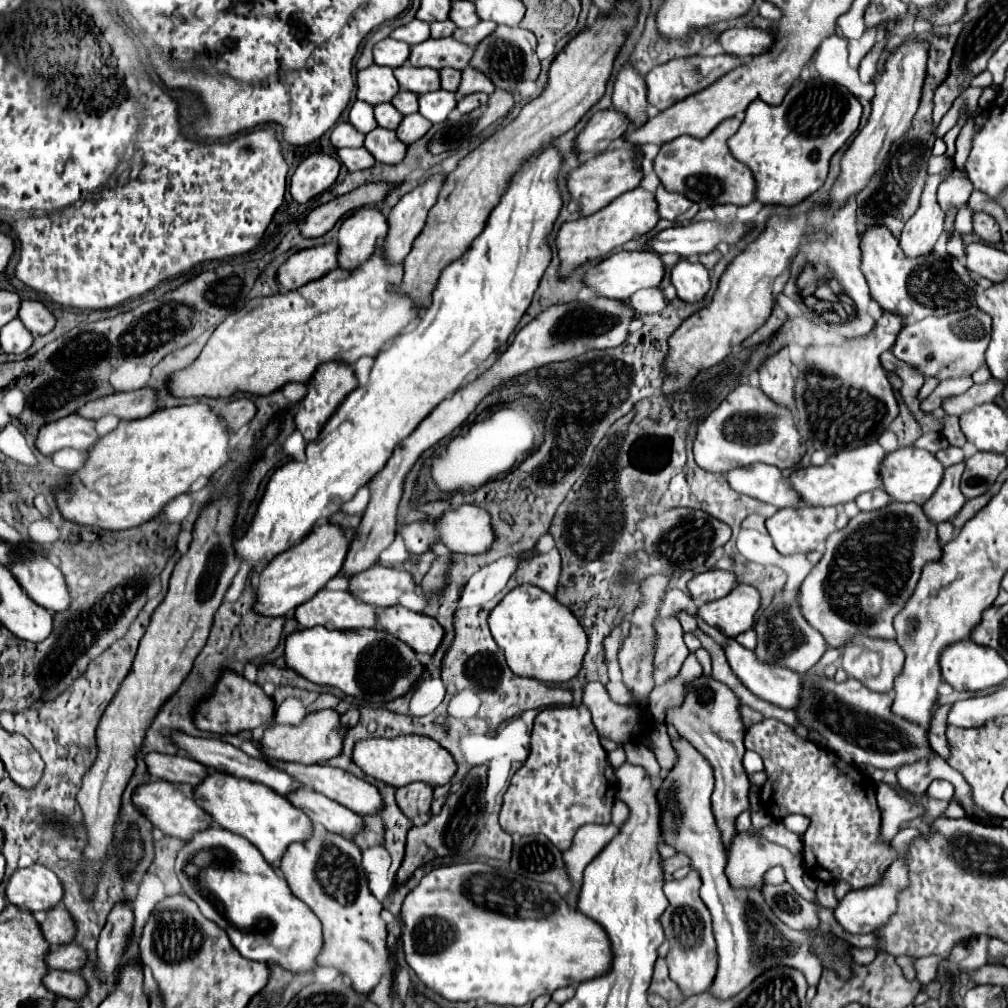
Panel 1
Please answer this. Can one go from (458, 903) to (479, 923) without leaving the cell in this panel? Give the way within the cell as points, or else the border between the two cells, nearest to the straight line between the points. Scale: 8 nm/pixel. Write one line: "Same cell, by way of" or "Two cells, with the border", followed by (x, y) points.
Same cell, by way of (470, 911)

